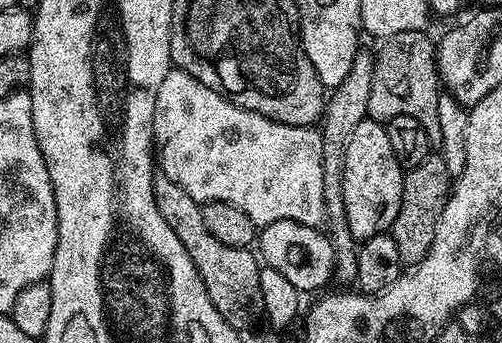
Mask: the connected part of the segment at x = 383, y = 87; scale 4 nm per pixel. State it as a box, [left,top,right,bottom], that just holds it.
[367,30,442,143]

